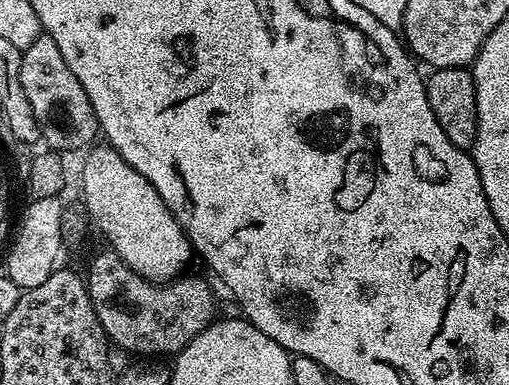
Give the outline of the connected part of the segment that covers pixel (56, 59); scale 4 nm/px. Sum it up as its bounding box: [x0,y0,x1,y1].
[20,33,99,153]

